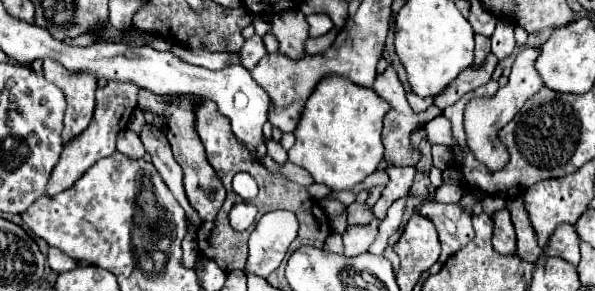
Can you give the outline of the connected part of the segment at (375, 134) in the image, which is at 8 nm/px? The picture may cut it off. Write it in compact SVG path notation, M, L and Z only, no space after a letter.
M326 76L312 96L306 102L306 108L302 112L300 124L294 130L296 144L288 150L288 160L306 168L314 182L326 184L332 192L340 190L352 190L356 184L364 182L364 178L372 172L376 172L378 164L384 160L384 146L382 146L382 118L388 110L388 104L376 96L372 88L360 88L348 78L342 76Z

